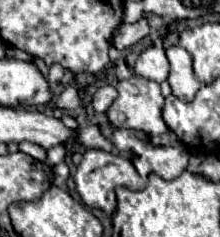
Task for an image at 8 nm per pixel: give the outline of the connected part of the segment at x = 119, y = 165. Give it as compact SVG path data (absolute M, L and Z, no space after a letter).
M89 149L85 155L83 155L83 161L79 163L77 167L77 173L75 173L75 185L77 185L77 193L81 197L81 201L87 205L87 207L93 207L93 209L101 209L105 211L107 215L111 215L117 207L117 201L115 201L115 187L123 185L131 191L139 191L145 187L145 181L139 177L139 173L135 171L133 163L121 155L113 155L113 153L107 153L107 151L99 151L99 149Z

